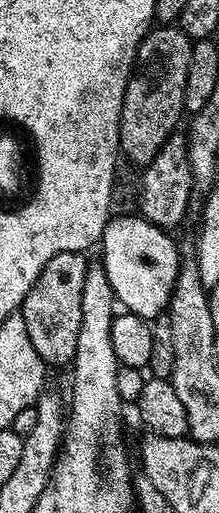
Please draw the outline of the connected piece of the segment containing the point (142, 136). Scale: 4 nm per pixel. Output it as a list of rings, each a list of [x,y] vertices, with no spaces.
[[[163,24],[152,29],[139,46],[135,69],[127,81],[119,121],[119,148],[124,159],[145,168],[155,159],[171,134],[176,133],[179,117],[184,117],[185,76],[193,42],[178,25]]]

